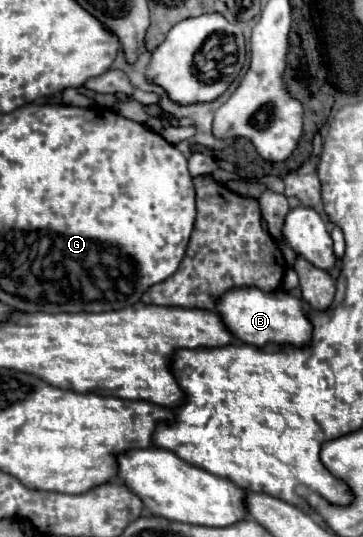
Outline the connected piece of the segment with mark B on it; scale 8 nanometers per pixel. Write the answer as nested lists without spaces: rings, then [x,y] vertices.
[[[232,287],[216,299],[216,311],[224,327],[242,343],[262,347],[266,343],[306,345],[310,341],[310,321],[304,317],[300,299],[284,291],[260,291],[258,287]]]

